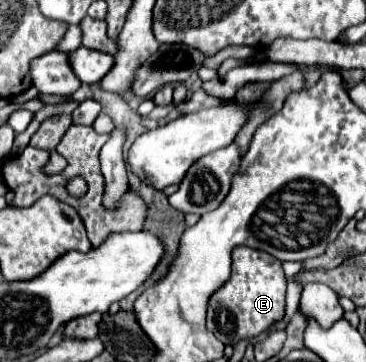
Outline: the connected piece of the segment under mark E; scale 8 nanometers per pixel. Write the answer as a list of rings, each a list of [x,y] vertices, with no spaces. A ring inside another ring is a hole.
[[[235,247],[231,279],[209,301],[209,311],[207,311],[209,331],[213,331],[213,335],[225,345],[235,345],[241,339],[251,339],[261,335],[271,325],[283,319],[285,289],[287,281],[279,259],[273,259],[271,255],[265,255],[263,251],[257,249]]]

